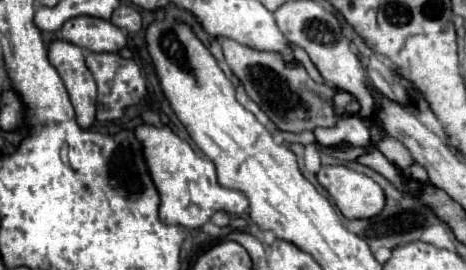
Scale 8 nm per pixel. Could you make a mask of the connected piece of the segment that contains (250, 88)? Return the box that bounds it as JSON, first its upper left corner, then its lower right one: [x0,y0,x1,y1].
[223,40,339,132]

